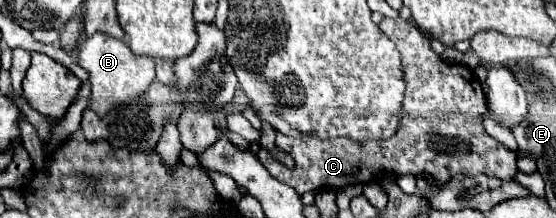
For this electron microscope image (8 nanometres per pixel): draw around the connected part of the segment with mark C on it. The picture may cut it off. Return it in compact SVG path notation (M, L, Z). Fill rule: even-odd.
M385 17L379 29L397 45L405 71L405 101L397 133L389 139L369 143L353 143L345 137L321 141L313 135L285 137L277 133L275 145L295 159L295 169L289 171L265 149L259 149L257 157L269 169L269 173L277 181L285 181L287 185L291 185L299 195L303 195L305 191L315 191L319 187L339 189L353 181L357 183L357 179L363 183L379 171L391 171L395 175L427 173L435 177L437 185L443 185L457 175L469 177L479 173L505 181L513 179L513 175L517 173L517 155L513 159L511 149L485 133L481 123L483 111L487 111L485 97L472 71L462 64L451 67L449 63L445 63L429 47L429 37L423 35L411 21Z

